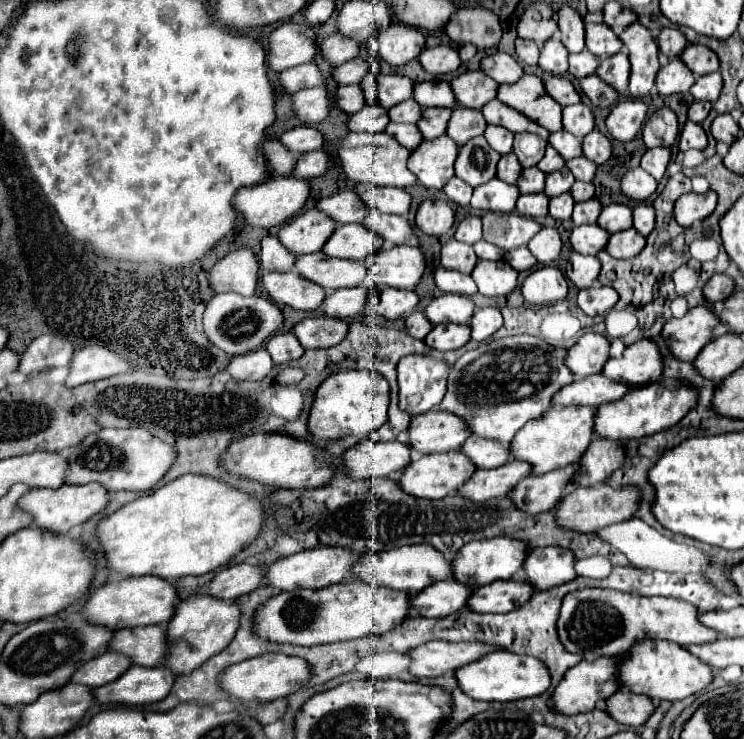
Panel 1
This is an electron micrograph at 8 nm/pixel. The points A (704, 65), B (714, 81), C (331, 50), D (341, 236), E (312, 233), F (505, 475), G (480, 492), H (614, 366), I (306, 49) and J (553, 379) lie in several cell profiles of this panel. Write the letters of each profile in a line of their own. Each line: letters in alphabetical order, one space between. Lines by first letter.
A
B
C
D
E
F G
H
I
J

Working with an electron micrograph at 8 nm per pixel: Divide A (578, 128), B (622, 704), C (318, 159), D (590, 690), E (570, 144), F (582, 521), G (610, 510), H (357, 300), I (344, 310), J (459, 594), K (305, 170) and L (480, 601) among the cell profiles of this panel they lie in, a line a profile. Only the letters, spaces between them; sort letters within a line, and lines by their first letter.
A
B
C K
D
E
F G
H I
J
L

